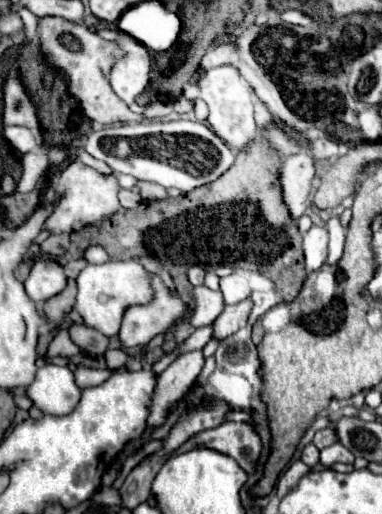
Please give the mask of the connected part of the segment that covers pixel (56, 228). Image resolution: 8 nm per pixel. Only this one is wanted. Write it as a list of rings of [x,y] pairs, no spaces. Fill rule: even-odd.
[[[78,160],[68,164],[58,178],[58,186],[62,192],[62,200],[58,202],[54,214],[46,220],[44,228],[50,230],[52,234],[62,234],[62,232],[72,232],[72,230],[82,230],[88,224],[100,222],[104,216],[114,214],[120,208],[118,202],[118,180],[114,174],[102,174]]]

